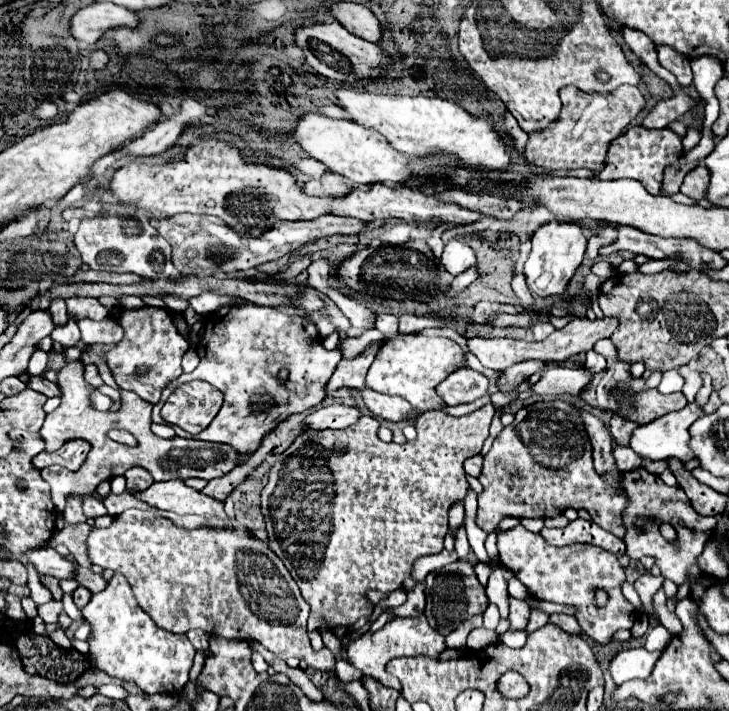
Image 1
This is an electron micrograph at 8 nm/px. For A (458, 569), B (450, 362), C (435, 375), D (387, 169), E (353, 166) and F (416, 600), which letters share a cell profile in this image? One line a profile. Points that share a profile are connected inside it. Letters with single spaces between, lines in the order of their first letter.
A
B C
D E
F

